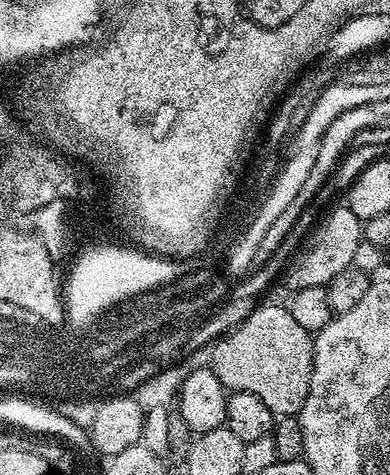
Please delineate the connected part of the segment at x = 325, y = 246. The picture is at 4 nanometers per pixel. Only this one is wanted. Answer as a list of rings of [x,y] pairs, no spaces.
[[[340,203],[337,209],[330,210],[321,221],[319,218],[309,229],[308,236],[301,241],[300,248],[284,270],[282,281],[285,281],[292,291],[302,287],[327,287],[334,275],[352,268],[354,251],[363,240],[364,227],[358,215],[354,215],[354,211],[350,211],[347,204]]]

